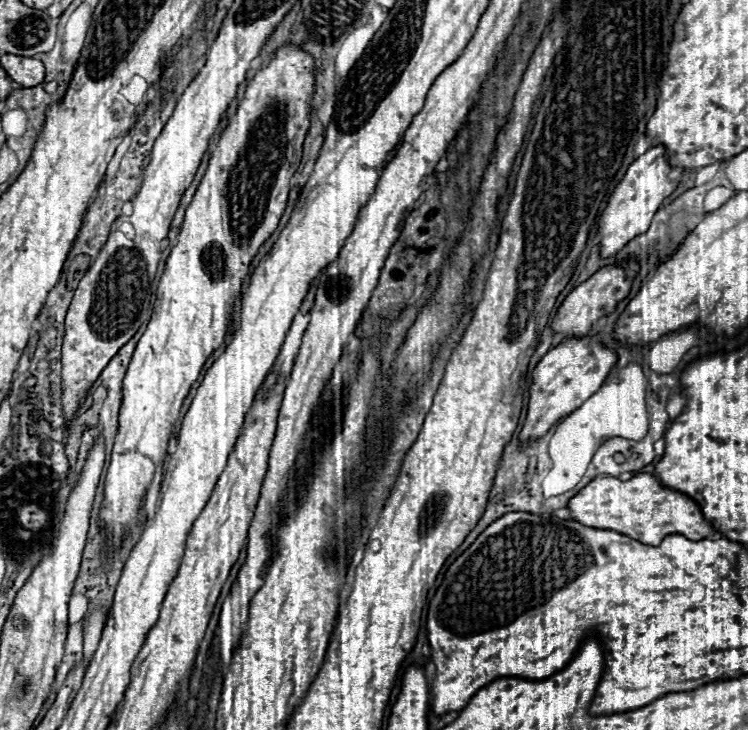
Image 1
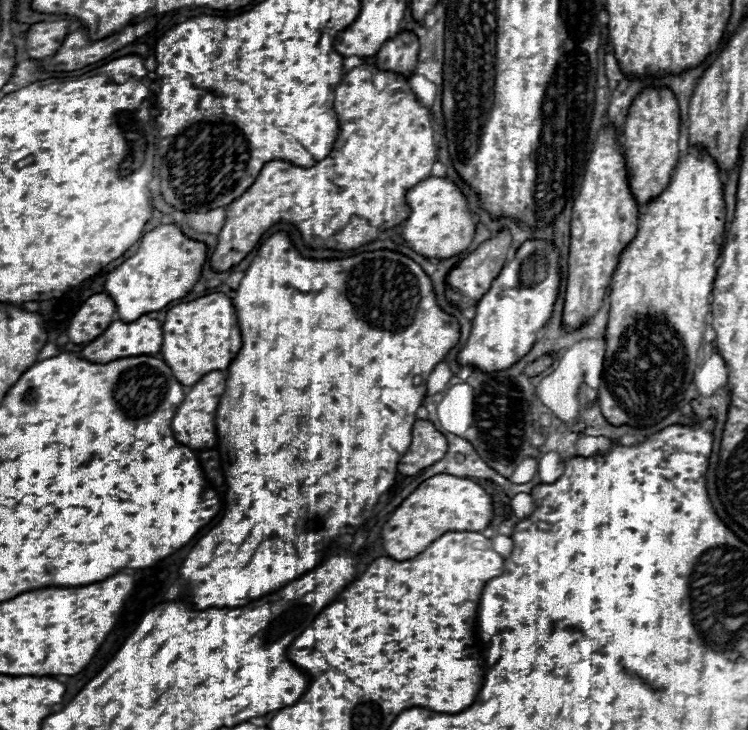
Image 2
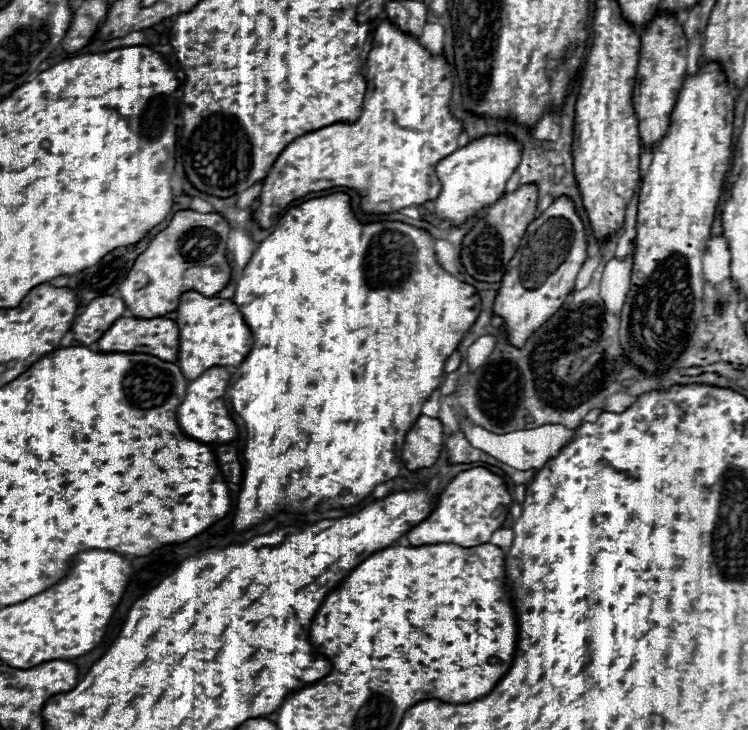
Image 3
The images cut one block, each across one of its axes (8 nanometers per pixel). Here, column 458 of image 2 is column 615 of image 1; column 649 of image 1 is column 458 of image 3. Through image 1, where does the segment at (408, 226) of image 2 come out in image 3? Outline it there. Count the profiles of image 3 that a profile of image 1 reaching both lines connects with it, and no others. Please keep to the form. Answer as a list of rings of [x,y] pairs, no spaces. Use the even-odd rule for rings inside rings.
[[[510,134],[502,136],[486,136],[458,148],[450,156],[442,158],[436,164],[436,176],[442,184],[438,198],[434,200],[434,216],[450,222],[452,226],[460,226],[472,216],[476,216],[486,204],[494,204],[494,200],[502,198],[504,184],[512,176],[514,168],[520,162],[520,144]]]

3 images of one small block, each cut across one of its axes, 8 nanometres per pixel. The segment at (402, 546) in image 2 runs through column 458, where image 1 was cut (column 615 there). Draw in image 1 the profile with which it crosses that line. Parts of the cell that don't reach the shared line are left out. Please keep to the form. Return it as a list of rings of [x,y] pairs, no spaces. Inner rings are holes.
[[[646,472],[636,474],[630,480],[598,476],[568,502],[568,510],[576,522],[588,528],[614,530],[648,546],[658,546],[668,534],[682,534],[690,540],[704,540],[716,534],[690,496],[664,486],[658,478]]]

